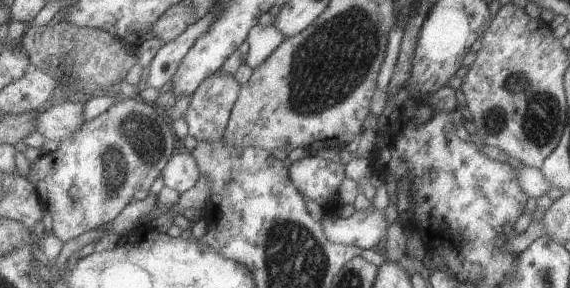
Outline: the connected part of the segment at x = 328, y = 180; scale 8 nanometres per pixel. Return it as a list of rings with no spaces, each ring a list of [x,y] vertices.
[[[307,156],[292,162],[287,171],[290,182],[305,200],[320,202],[336,194],[343,181],[344,164]]]

